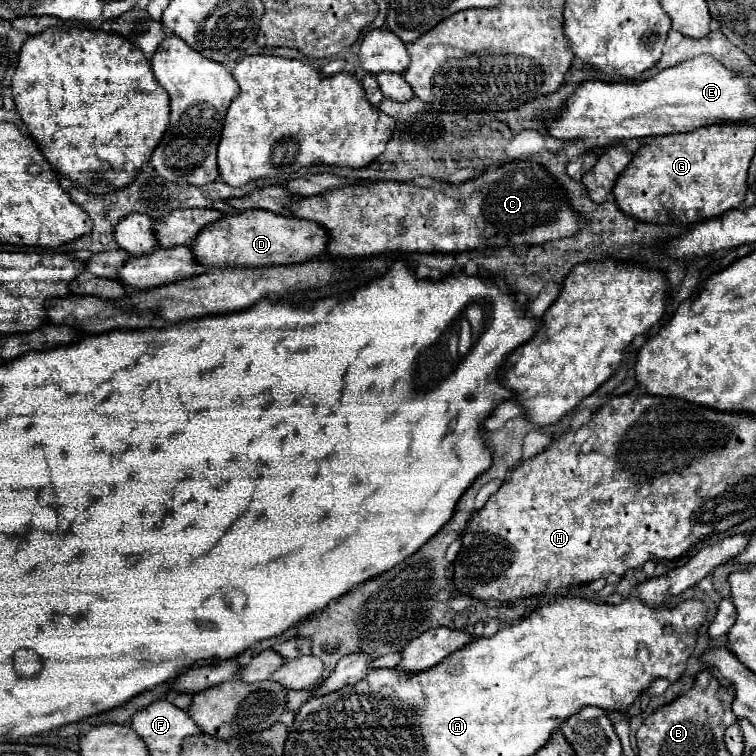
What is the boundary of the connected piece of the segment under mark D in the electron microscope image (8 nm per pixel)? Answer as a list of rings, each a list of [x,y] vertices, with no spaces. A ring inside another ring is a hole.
[[[261,209],[227,215],[213,225],[207,225],[193,241],[191,253],[199,265],[207,267],[261,267],[261,265],[295,265],[311,261],[327,247],[327,231],[297,217],[283,217]]]

